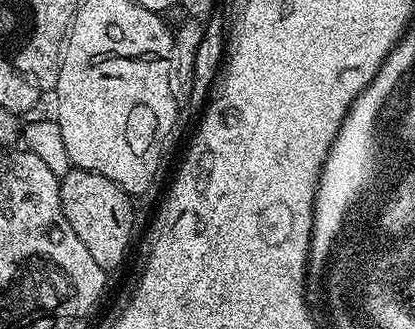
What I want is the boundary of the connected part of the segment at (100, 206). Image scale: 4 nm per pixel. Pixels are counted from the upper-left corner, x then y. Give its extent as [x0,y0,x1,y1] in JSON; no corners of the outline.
[60,168,133,272]

